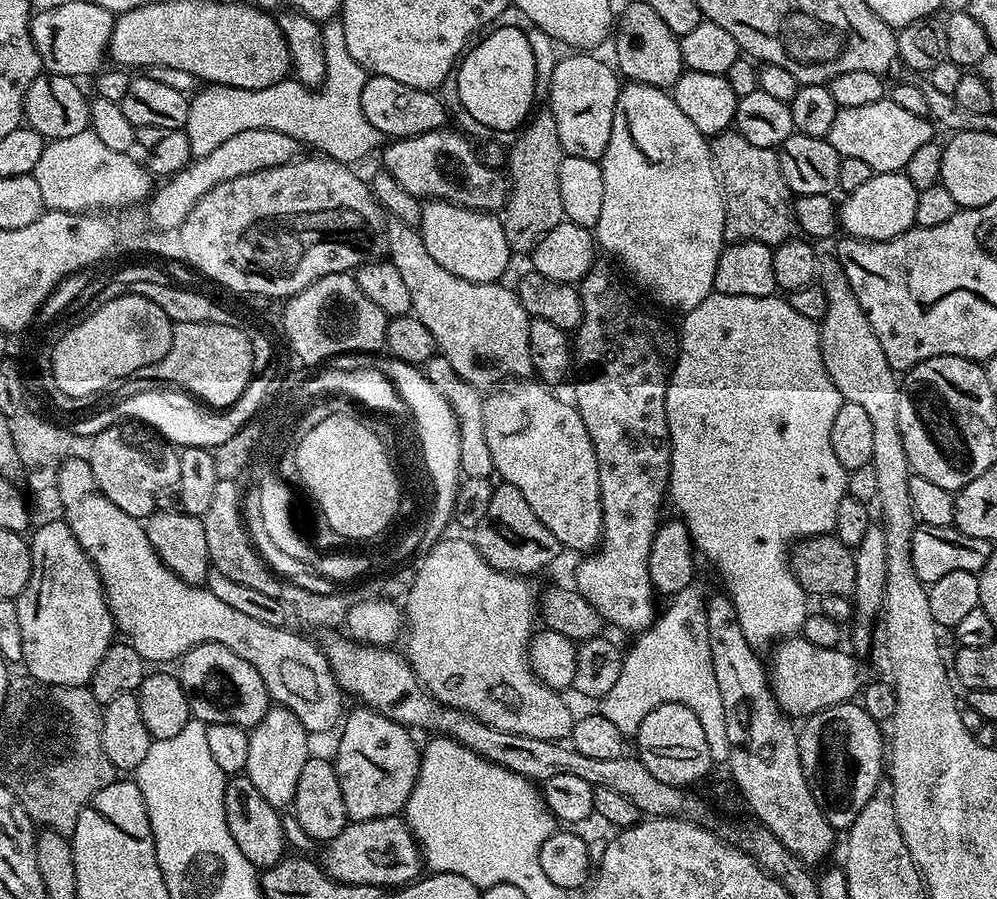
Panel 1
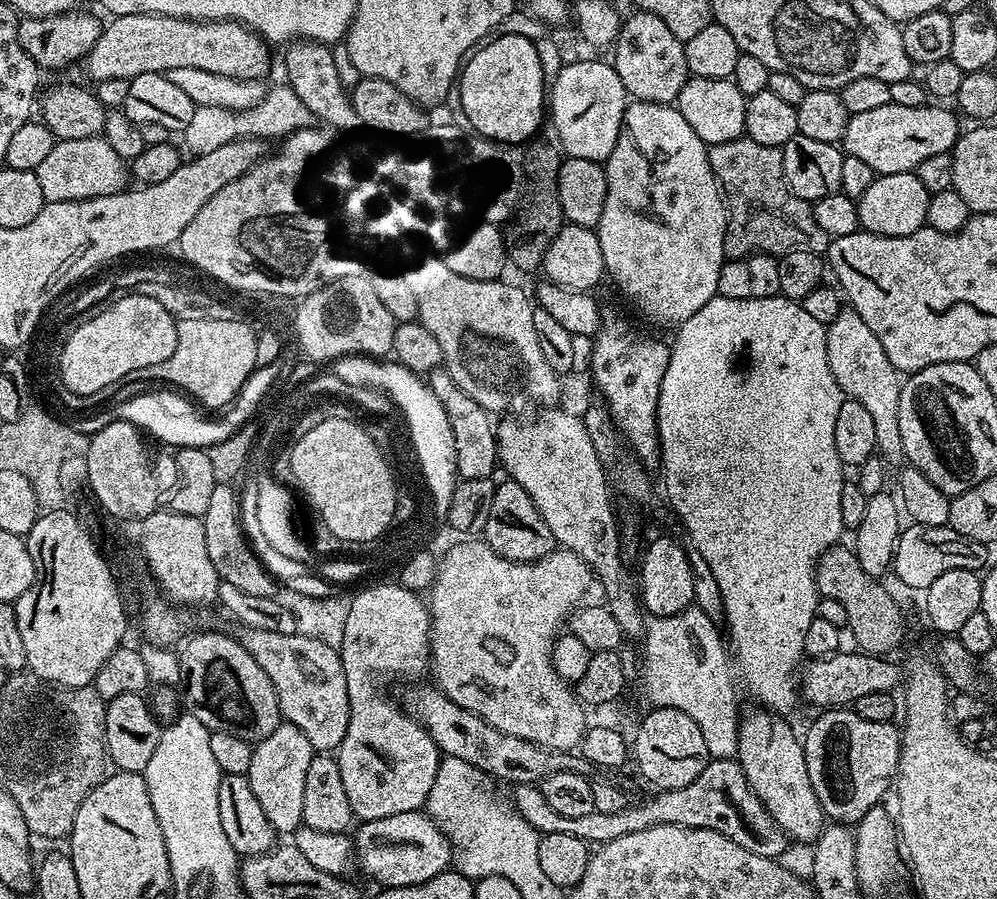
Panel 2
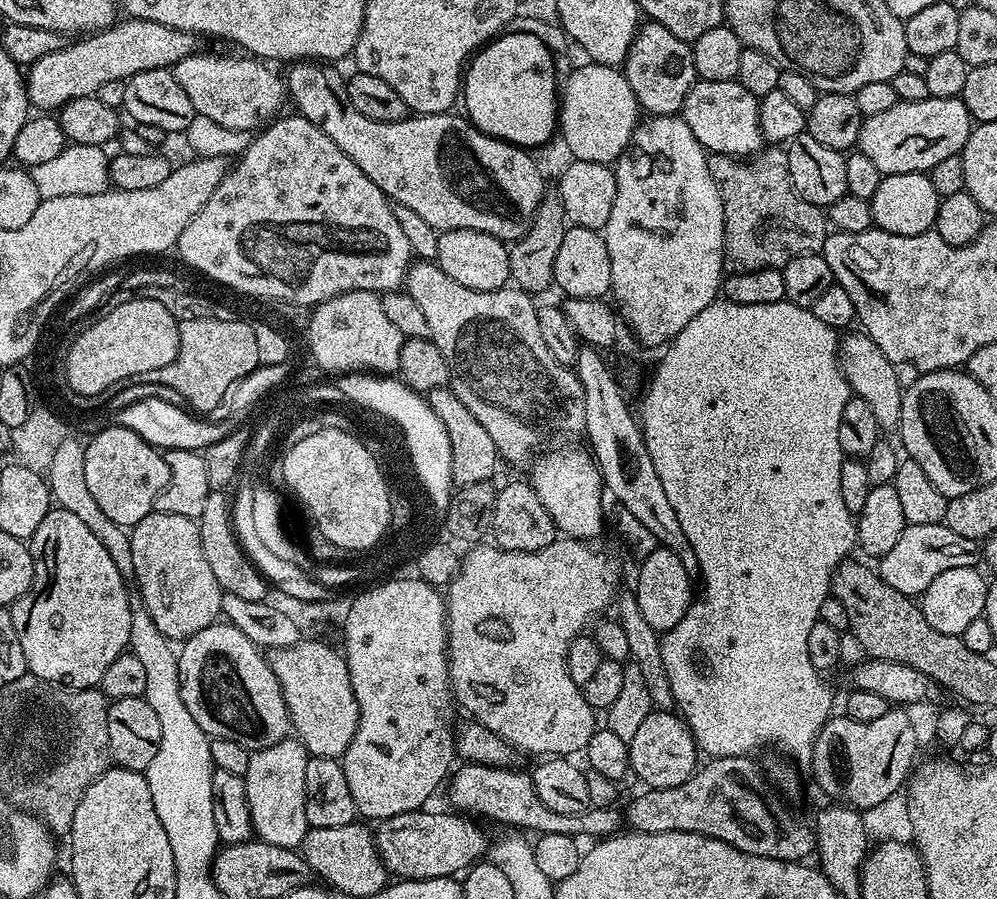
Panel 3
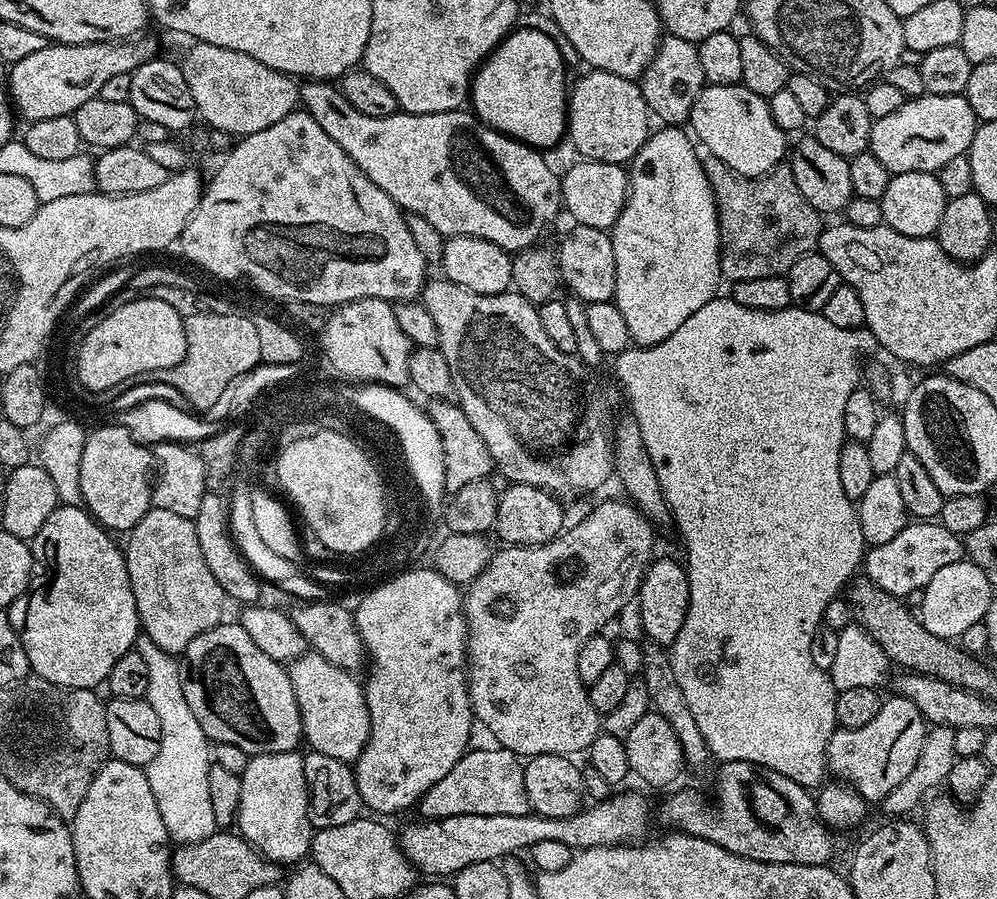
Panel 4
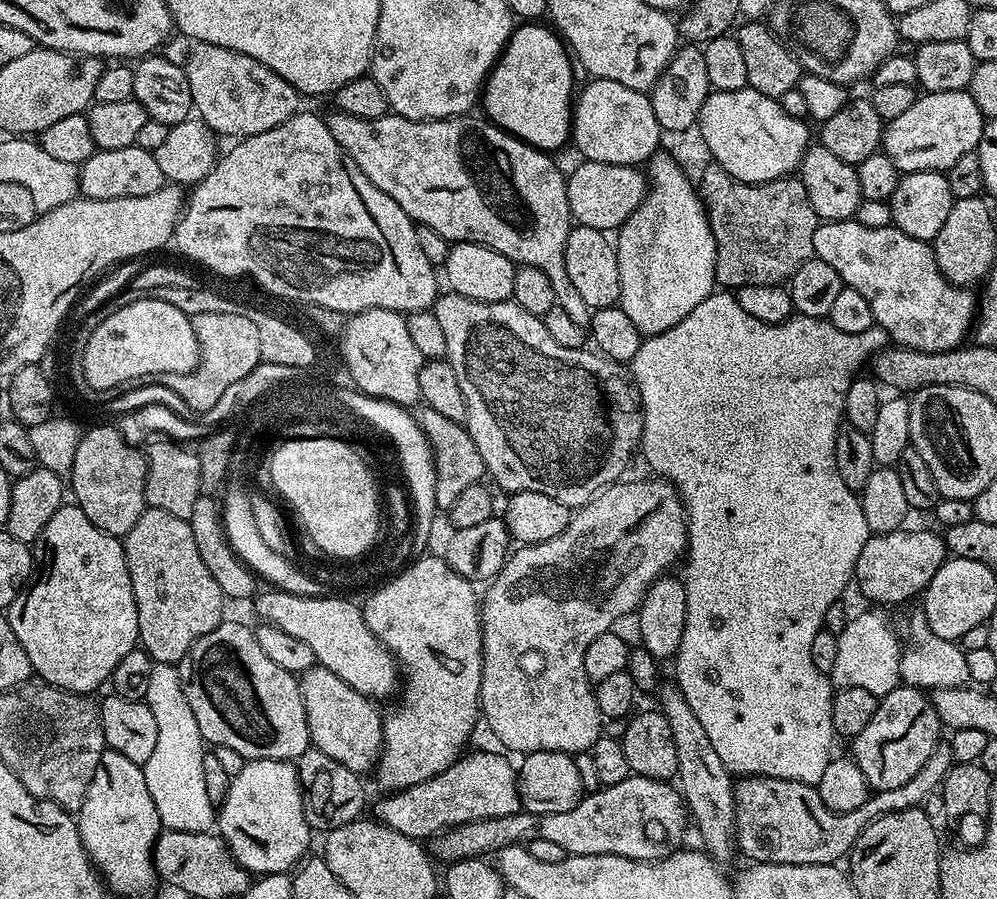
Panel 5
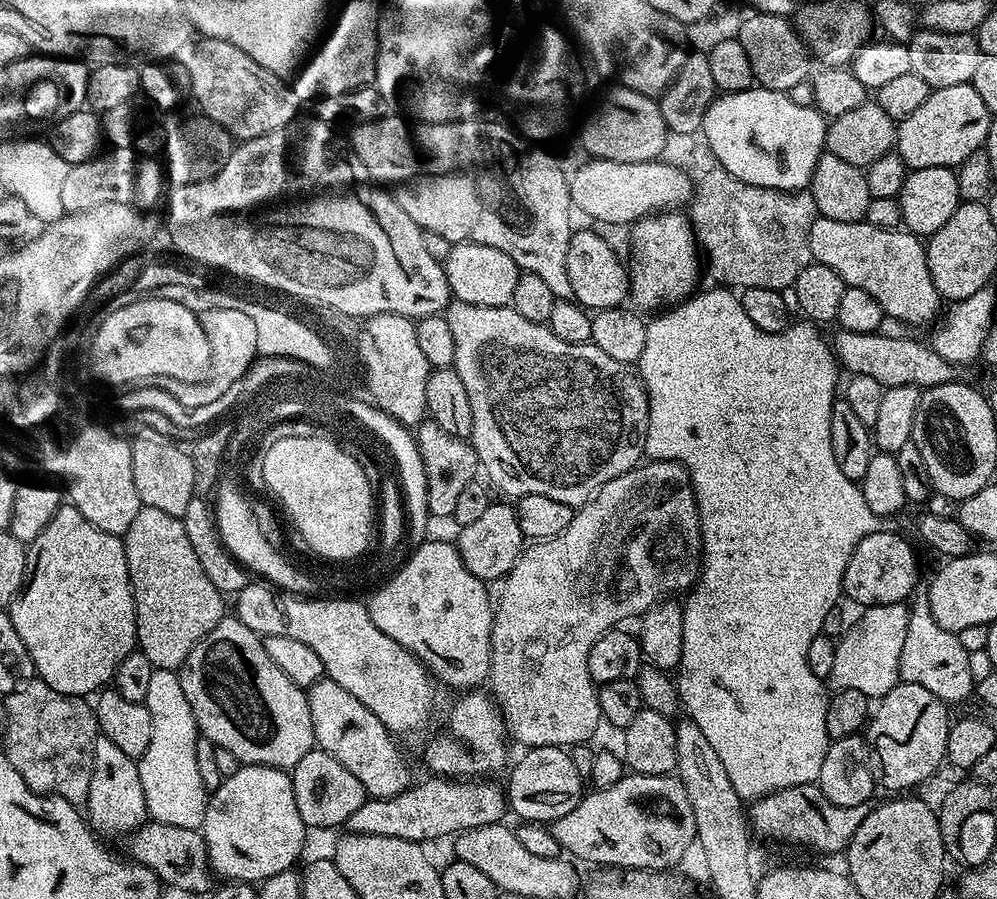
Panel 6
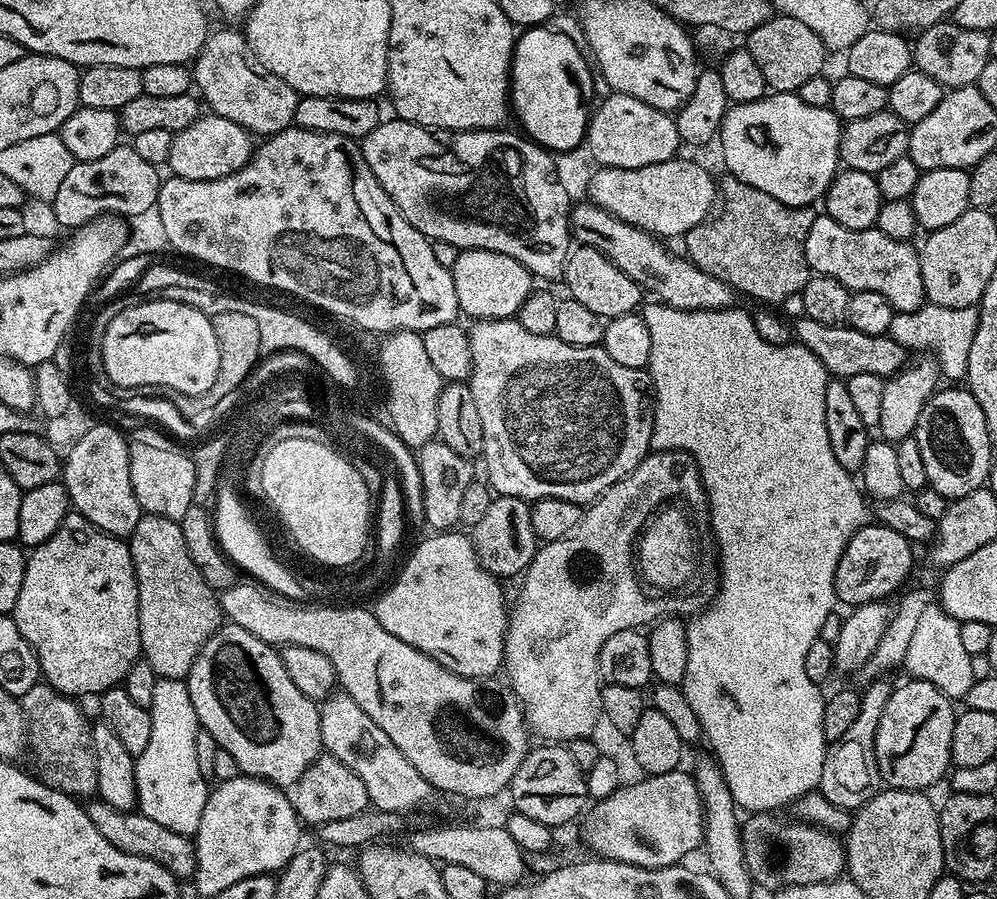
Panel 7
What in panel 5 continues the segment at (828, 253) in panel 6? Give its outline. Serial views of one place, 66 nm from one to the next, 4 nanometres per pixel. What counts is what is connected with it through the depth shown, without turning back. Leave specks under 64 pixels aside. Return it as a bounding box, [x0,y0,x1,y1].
[814,218,978,352]

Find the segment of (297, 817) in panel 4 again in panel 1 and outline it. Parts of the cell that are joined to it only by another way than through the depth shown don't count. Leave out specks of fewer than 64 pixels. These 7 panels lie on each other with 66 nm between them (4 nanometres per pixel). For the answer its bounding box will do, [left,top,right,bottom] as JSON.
[244,706,310,810]

